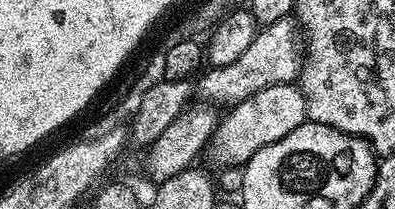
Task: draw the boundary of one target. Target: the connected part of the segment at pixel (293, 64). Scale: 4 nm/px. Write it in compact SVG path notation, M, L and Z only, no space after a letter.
M290 18L273 21L257 33L253 45L249 45L249 49L245 49L245 53L241 53L241 57L237 57L233 65L211 67L198 78L198 98L200 95L203 98L200 100L211 105L220 105L219 103L234 105L253 97L253 93L261 89L269 89L269 85L295 83L299 78L299 72L303 69L304 58L296 24Z

